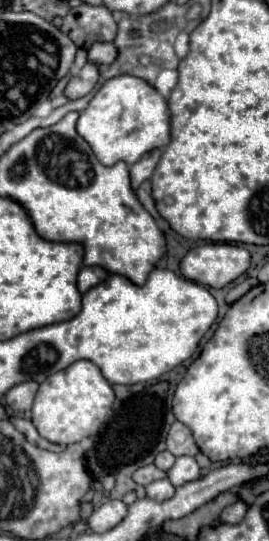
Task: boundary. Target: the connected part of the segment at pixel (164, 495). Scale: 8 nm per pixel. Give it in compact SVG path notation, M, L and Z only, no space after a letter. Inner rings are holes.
M161 479L161 481L153 481L147 485L147 497L153 501L165 501L173 497L175 487L169 483L169 479Z

